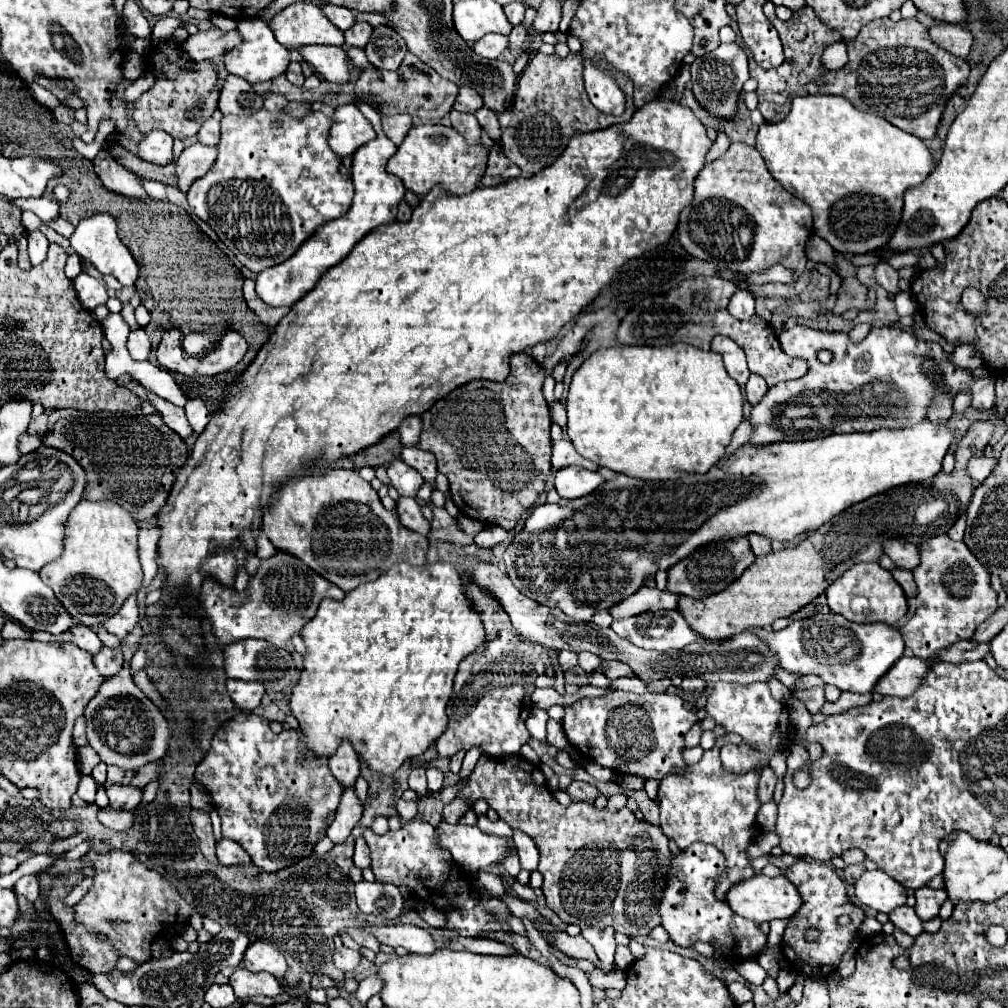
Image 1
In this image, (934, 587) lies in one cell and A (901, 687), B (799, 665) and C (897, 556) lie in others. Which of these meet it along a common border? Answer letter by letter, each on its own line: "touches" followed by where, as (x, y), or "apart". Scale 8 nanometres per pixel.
A: touches (921, 658)
B: touches (902, 637)
C: touches (920, 557)

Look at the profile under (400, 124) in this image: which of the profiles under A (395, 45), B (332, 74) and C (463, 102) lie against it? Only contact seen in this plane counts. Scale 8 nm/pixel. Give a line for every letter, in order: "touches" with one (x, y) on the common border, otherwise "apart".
A: apart
B: apart
C: apart

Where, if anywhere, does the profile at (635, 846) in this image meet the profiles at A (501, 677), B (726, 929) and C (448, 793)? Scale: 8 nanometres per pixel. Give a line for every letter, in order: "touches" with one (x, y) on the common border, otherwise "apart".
A: touches (500, 756)
B: touches (663, 889)
C: touches (463, 786)

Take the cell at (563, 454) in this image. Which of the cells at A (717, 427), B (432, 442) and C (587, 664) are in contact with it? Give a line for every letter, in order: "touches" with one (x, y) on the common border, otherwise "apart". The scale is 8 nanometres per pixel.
A: touches (582, 455)
B: touches (550, 457)
C: apart

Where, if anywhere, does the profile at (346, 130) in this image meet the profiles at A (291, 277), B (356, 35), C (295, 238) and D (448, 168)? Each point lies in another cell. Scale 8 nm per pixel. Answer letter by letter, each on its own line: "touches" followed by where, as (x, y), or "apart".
A: touches (368, 121)
B: apart
C: touches (328, 142)
D: apart

